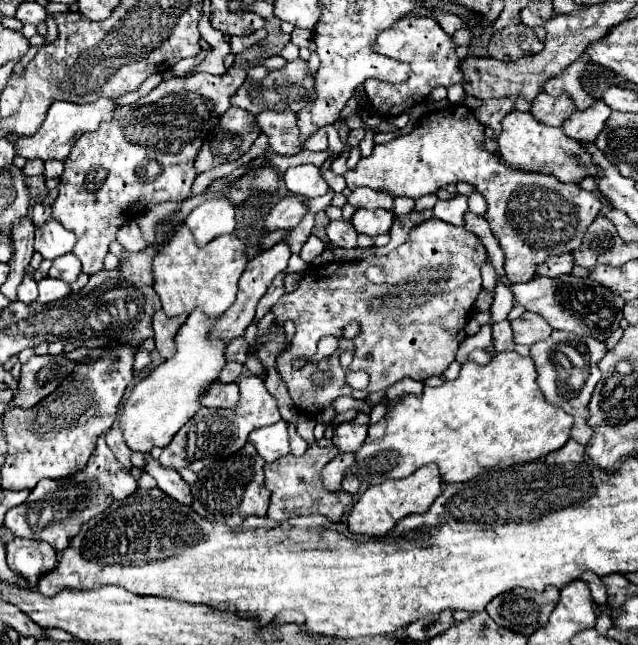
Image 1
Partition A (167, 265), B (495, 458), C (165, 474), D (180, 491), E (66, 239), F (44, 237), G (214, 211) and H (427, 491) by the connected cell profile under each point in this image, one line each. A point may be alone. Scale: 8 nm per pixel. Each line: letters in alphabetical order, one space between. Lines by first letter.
A
B
C D
E F
G
H

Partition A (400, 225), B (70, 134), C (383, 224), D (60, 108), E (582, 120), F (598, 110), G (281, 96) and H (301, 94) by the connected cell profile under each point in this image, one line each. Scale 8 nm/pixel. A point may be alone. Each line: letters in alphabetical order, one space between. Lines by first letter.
A
B D
C
E F
G H

